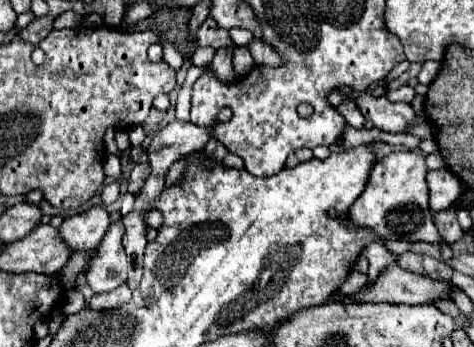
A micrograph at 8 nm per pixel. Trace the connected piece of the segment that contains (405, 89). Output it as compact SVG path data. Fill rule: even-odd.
M405 84L405 86L397 88L397 90L387 90L385 96L387 96L391 102L407 102L407 104L411 104L411 100L415 98L415 90Z

